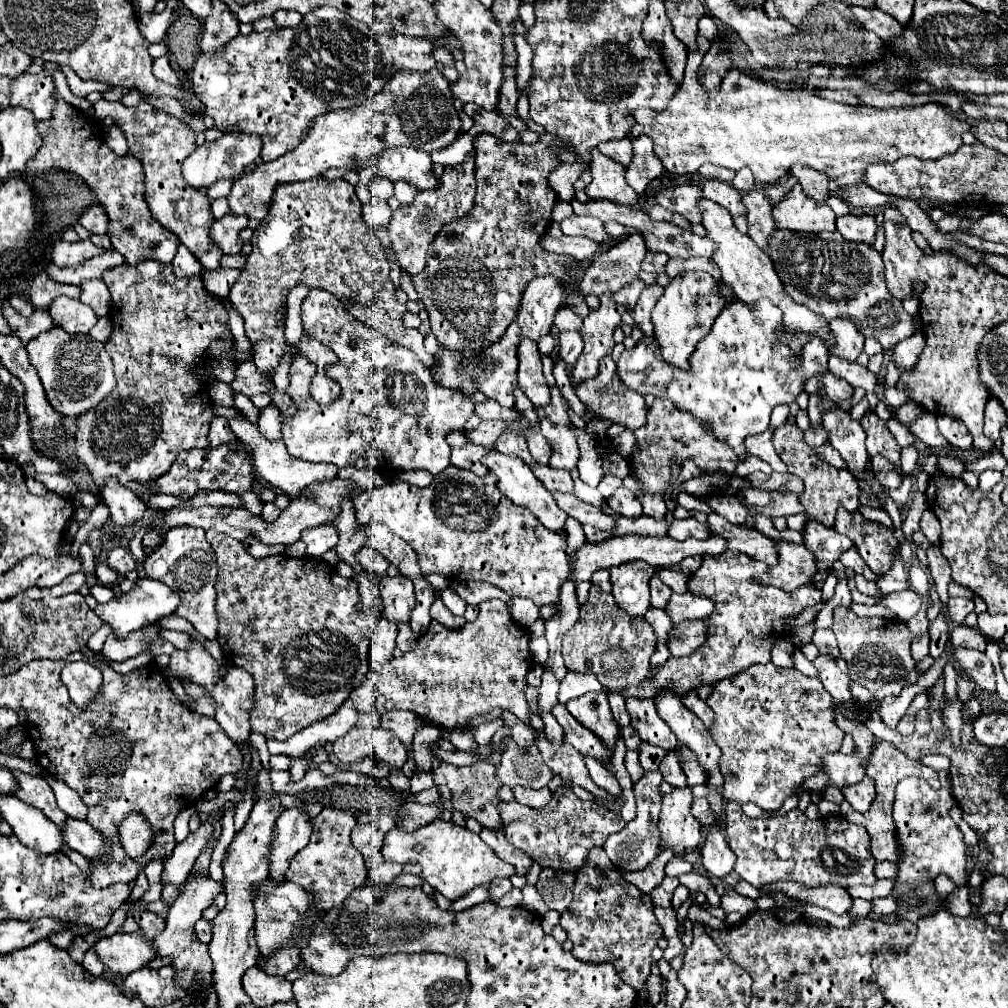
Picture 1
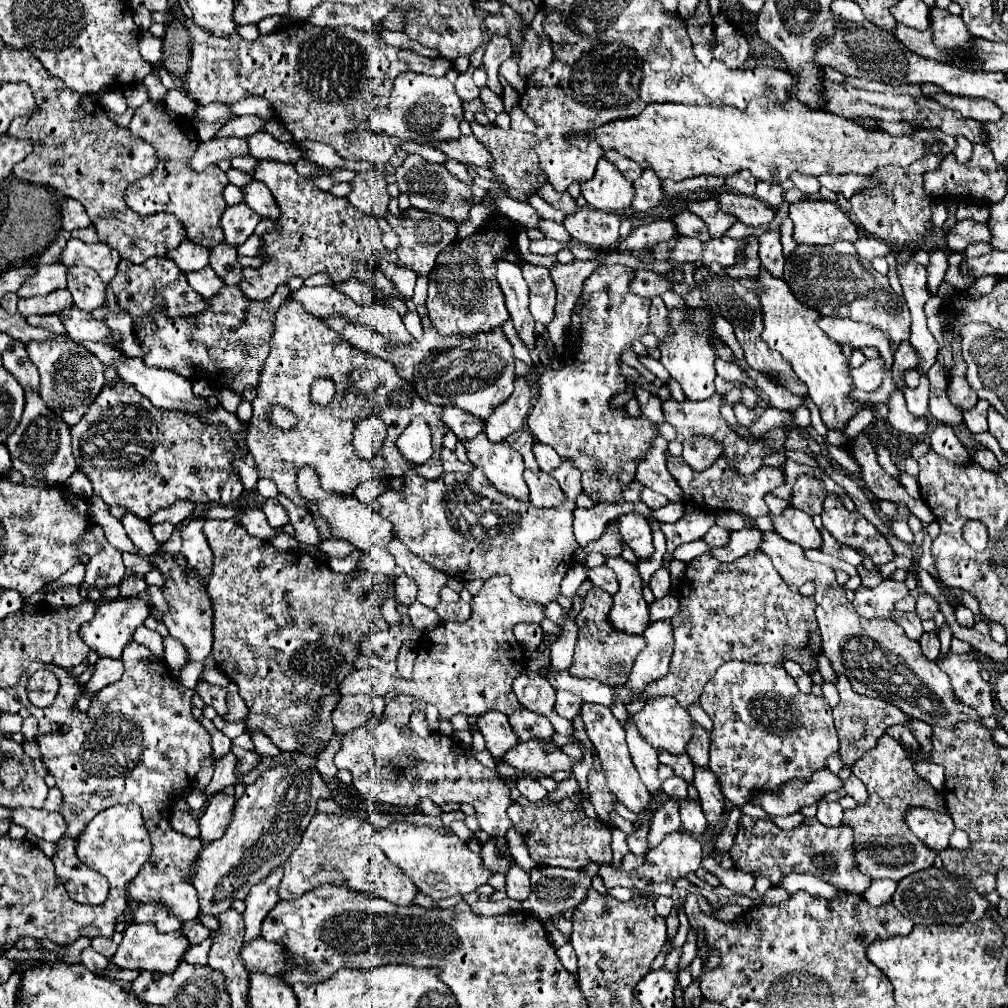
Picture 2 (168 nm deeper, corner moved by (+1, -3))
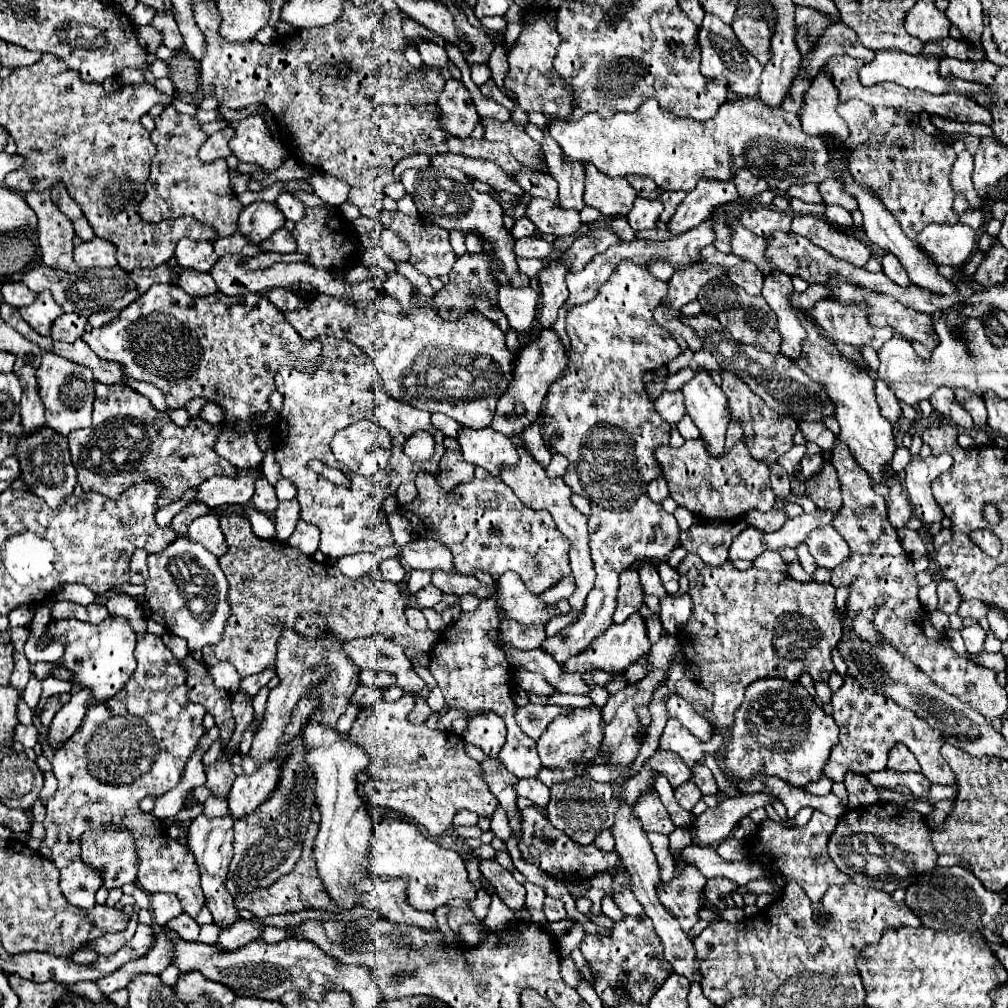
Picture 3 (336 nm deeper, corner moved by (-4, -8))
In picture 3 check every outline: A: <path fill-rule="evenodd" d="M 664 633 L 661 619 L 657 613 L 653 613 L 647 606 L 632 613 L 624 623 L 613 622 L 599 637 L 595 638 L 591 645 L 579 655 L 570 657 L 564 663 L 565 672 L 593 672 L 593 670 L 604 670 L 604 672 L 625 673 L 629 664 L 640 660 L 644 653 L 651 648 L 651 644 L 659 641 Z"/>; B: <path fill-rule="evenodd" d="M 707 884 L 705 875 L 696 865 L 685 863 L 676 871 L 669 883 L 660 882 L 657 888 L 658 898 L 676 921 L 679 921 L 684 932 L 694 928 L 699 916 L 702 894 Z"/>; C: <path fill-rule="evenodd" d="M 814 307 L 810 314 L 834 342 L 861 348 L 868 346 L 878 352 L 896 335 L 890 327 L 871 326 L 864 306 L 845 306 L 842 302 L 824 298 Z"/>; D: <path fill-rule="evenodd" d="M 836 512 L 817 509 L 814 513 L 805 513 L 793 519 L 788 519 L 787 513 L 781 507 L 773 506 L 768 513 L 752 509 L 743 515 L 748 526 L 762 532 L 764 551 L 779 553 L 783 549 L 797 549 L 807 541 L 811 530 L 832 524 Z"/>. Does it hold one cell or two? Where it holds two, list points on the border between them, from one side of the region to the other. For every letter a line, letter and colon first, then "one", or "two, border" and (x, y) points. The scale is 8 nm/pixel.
A: two, border (638, 610), (646, 626), (647, 639), (652, 643)
B: one
C: one
D: two, border (788, 519), (775, 530), (762, 532)

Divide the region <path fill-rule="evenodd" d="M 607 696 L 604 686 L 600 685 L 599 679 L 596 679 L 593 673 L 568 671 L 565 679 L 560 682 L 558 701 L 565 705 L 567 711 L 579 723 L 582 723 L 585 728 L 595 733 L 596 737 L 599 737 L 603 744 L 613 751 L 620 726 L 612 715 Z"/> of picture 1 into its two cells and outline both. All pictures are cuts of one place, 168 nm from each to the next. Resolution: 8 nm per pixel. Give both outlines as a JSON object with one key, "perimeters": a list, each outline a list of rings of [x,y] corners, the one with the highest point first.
{"perimeters":[[[[568,671],[567,676],[560,682],[558,701],[561,704],[567,703],[576,697],[581,697],[590,692],[605,691],[593,673]]],[[[605,691],[590,692],[571,699],[564,705],[579,723],[595,733],[613,751],[620,726],[612,715],[607,696]]]]}

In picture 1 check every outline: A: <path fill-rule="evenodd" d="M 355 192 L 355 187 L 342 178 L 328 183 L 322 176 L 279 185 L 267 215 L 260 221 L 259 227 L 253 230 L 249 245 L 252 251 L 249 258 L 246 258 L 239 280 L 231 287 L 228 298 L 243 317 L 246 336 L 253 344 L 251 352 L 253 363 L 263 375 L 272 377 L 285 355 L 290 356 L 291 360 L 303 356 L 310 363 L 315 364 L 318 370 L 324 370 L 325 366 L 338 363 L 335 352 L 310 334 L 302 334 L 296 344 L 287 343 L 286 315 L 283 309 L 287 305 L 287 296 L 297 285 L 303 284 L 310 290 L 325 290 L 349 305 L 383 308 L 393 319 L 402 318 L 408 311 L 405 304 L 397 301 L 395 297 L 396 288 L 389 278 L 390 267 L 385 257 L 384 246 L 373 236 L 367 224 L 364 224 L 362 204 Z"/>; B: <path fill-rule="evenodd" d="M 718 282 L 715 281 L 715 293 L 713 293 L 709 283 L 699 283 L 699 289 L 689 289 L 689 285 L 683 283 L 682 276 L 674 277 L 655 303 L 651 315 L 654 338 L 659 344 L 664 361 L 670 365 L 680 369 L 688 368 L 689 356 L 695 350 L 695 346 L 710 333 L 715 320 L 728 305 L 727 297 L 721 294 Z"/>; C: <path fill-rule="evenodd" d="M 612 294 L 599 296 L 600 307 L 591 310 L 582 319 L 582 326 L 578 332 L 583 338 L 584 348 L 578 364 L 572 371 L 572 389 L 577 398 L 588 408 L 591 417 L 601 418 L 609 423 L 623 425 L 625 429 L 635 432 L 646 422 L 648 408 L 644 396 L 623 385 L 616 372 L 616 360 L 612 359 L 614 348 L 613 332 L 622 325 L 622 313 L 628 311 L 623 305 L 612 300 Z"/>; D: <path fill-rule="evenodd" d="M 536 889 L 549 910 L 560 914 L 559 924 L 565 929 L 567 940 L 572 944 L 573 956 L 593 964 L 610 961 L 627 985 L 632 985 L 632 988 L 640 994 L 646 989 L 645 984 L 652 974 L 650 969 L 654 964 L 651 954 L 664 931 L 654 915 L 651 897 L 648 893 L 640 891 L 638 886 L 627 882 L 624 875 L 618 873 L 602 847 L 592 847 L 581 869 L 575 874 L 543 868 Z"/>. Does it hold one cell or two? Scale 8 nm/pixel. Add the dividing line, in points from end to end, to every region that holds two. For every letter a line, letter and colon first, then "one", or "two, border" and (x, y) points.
A: one
B: one
C: two, border (610, 355), (604, 355), (599, 360), (594, 376), (579, 382), (573, 381)
D: two, border (575, 874), (571, 902), (559, 913)

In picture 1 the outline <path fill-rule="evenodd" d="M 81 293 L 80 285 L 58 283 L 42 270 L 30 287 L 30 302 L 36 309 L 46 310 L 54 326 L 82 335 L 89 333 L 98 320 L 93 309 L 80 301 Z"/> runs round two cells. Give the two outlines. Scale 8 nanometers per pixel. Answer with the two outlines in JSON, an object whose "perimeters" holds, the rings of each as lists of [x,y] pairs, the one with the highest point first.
{"perimeters":[[[[42,270],[34,277],[30,287],[30,302],[36,309],[46,310],[50,303],[59,296],[80,299],[81,293],[80,285],[58,283],[45,270]]],[[[59,296],[46,309],[51,315],[54,326],[62,327],[67,333],[82,335],[97,323],[97,315],[91,307],[84,305],[80,299]]]]}

